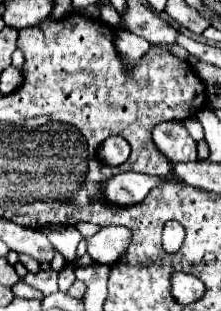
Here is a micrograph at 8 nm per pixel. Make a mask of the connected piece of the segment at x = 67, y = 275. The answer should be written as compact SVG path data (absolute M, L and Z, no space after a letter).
M65 263L65 267L59 273L59 291L67 291L73 285L77 267L79 267L79 263L75 263L75 267L71 267L71 263Z

